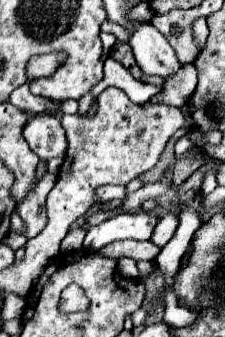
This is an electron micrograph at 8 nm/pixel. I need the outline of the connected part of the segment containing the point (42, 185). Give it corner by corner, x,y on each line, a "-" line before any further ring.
45,174
41,180
35,182
35,188
31,194
27,194
23,198
23,202
19,202
19,216
25,220
27,230
25,236
27,238
35,238
41,228
47,224
47,212
45,212
45,198
49,194
49,190
55,186
55,174

